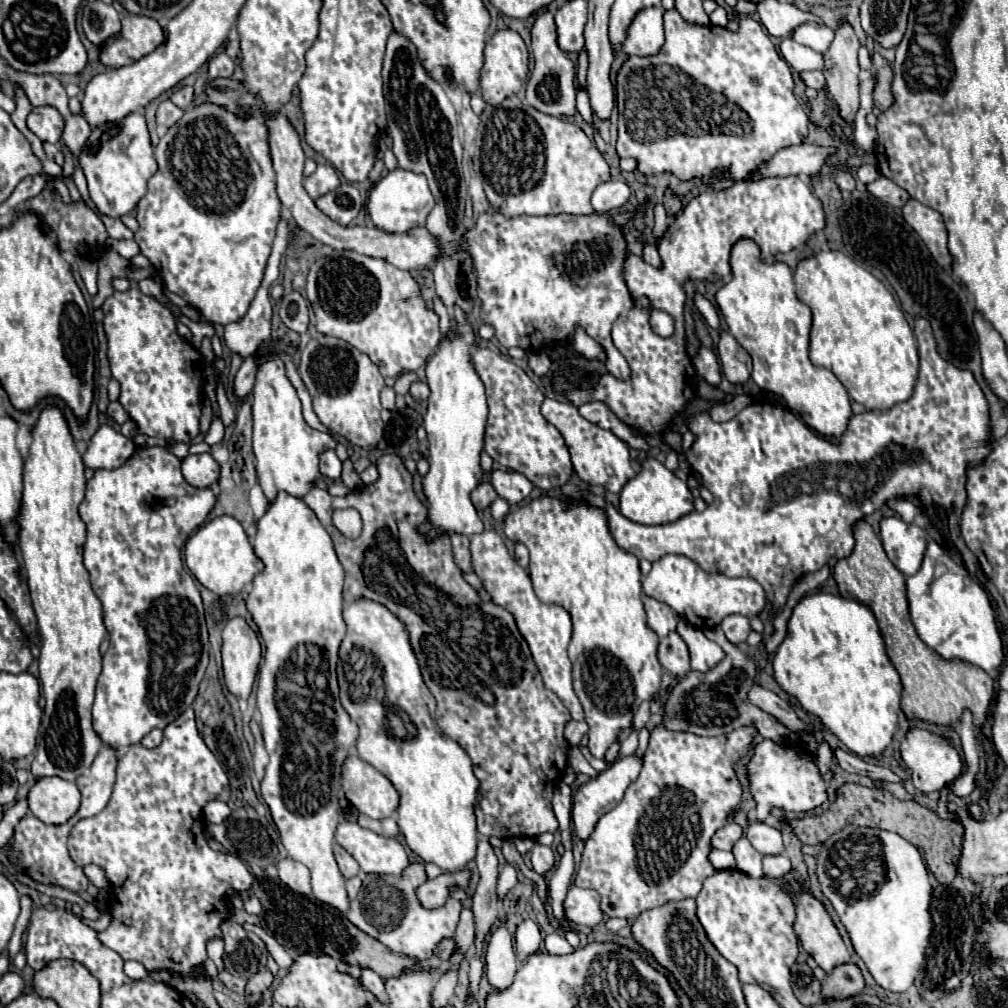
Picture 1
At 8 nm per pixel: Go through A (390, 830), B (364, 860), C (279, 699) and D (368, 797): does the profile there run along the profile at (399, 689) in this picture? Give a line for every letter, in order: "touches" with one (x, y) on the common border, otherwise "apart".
A: touches (398, 825)
B: touches (406, 847)
C: touches (338, 681)
D: touches (385, 777)

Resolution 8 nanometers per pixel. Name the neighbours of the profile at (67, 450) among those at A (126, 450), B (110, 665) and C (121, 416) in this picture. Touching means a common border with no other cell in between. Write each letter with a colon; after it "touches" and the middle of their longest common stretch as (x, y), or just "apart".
A: touches (82, 459)
B: touches (83, 561)
C: apart

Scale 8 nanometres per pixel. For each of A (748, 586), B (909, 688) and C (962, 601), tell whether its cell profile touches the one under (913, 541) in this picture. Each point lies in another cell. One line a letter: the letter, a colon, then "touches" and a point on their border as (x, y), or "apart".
A: apart
B: touches (889, 558)
C: touches (921, 560)

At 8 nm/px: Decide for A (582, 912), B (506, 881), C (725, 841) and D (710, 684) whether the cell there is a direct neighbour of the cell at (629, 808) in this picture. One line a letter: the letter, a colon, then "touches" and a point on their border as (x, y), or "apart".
A: touches (595, 891)
B: apart
C: touches (715, 832)
D: touches (708, 735)

